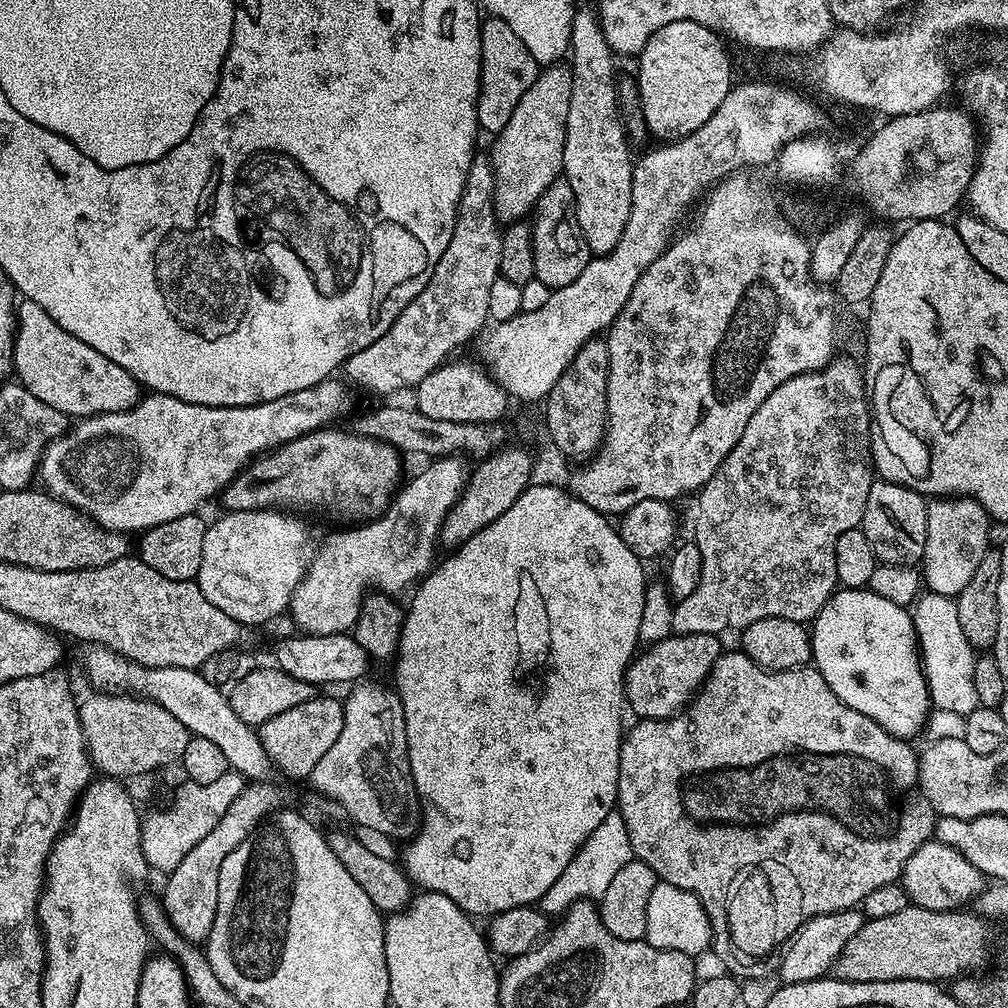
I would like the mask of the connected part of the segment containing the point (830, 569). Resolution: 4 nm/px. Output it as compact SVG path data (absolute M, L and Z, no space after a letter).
M837 355L818 372L803 372L778 386L758 410L754 410L754 418L746 422L746 430L742 430L742 438L726 454L726 458L718 466L718 470L704 483L696 500L696 517L692 520L691 539L698 546L698 554L702 554L702 574L698 578L698 586L694 586L694 594L679 601L672 610L672 631L675 635L725 634L731 628L743 630L750 622L758 622L758 618L790 618L790 622L807 625L815 620L822 606L837 591L836 567L834 554L838 546L838 538L846 534L846 530L854 530L864 523L864 507L870 494L870 486L874 479L872 466L872 438L874 420L870 415L870 392L866 387L861 365L856 364L848 356Z

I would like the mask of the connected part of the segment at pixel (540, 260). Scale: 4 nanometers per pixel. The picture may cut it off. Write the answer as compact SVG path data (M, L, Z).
M561 178L546 186L546 190L536 203L530 227L535 279L546 282L546 286L553 290L570 286L570 282L574 282L574 278L578 278L578 274L586 270L594 254L588 249L588 243L582 234L582 226L578 226L574 190L570 190L568 180Z

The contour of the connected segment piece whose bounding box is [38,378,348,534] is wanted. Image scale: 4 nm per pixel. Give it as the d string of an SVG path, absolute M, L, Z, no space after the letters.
M329 378L320 384L310 386L306 390L298 390L290 394L282 394L282 398L274 398L270 402L262 402L254 406L238 406L237 408L219 408L218 406L198 406L194 402L182 402L182 398L173 396L161 396L159 394L148 394L137 402L130 410L122 410L114 414L98 414L97 416L83 417L79 422L73 423L68 431L58 439L53 440L44 451L44 457L40 460L38 469L38 480L43 491L48 492L54 498L66 502L72 508L77 508L84 513L88 519L96 524L101 524L108 532L123 532L125 534L143 533L145 528L162 526L162 522L174 522L174 518L191 516L197 511L196 508L203 500L208 500L211 496L219 497L224 488L258 456L270 452L274 448L281 448L286 442L294 438L304 436L308 432L316 432L318 429L331 425L348 408L348 392L343 379Z

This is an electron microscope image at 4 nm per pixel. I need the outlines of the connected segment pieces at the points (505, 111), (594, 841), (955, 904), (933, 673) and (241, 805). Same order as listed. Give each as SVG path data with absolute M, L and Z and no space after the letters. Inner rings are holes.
M493 16L485 17L480 26L480 84L478 106L476 107L477 125L489 134L505 128L514 107L522 94L530 88L540 71L536 59L526 50L518 34L510 26Z
M613 810L602 818L602 822L594 829L594 834L582 842L582 846L574 854L570 866L558 874L558 882L546 890L546 894L538 902L538 907L545 916L552 918L567 912L568 907L579 900L599 901L610 887L622 866L633 860L630 834L626 834L626 822L622 822L619 810Z
M935 838L927 840L910 858L906 858L906 866L902 883L909 901L915 907L934 910L935 912L951 912L971 905L986 887L986 877L974 862L970 862L954 846L946 846Z
M925 591L911 605L912 625L916 631L916 643L922 661L924 678L928 682L928 699L942 710L954 710L965 714L977 708L975 696L960 688L967 689L974 682L974 662L977 653L966 638L958 622L958 606L951 596Z
M272 782L249 783L242 794L230 802L218 826L214 826L214 830L210 830L210 834L206 834L206 838L202 838L202 842L190 849L190 854L186 854L186 858L182 858L182 862L167 873L162 907L181 939L185 942L207 941L218 910L218 874L222 874L222 862L226 862L226 858L230 858L230 854L246 842L249 832L256 831L261 821L284 807L284 792L275 788Z

